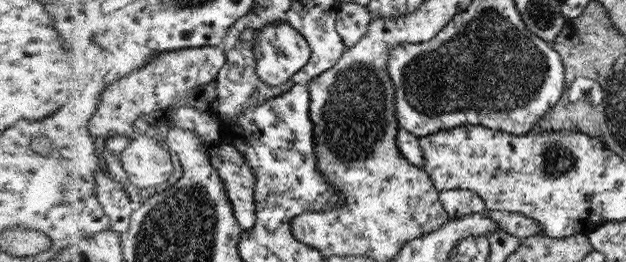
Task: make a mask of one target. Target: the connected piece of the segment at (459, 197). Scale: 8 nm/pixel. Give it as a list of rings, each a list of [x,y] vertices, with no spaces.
[[[468,189],[443,190],[440,196],[442,206],[447,211],[450,220],[487,210],[483,199],[474,191]]]

